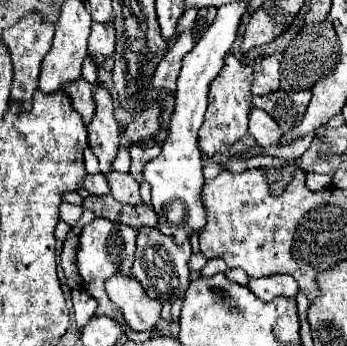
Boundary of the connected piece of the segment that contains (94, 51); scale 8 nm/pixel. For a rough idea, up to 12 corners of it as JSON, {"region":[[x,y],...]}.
{"region":[[92,22],[88,50],[102,66],[114,54],[112,22]]}

